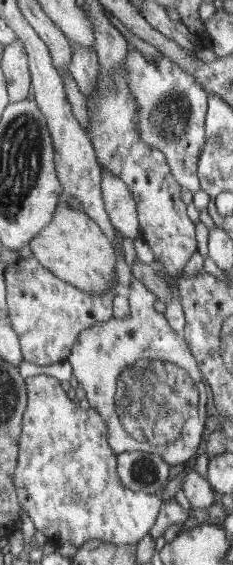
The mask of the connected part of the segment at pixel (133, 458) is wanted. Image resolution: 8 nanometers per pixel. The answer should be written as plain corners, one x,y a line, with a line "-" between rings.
124,452
117,455
117,475
125,487
136,492
159,494
169,477
169,466
153,452

